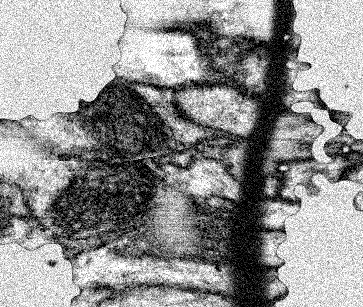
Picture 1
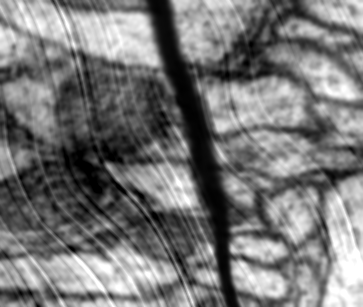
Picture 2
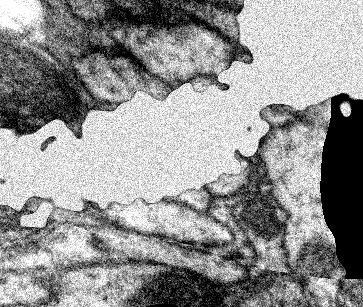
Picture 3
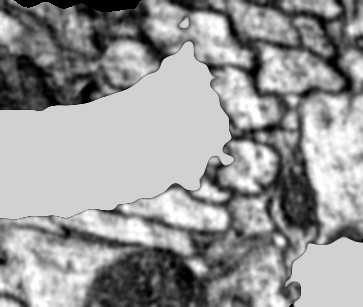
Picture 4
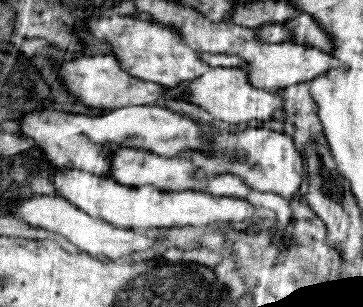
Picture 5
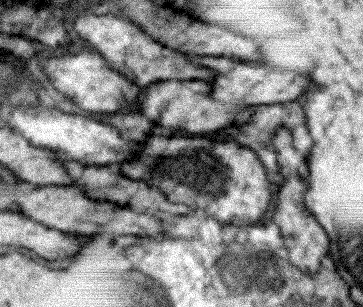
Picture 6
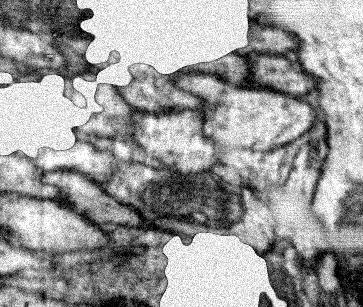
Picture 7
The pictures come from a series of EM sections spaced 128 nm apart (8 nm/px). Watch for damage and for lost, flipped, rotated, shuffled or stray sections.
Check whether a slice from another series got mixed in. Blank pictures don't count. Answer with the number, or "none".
none

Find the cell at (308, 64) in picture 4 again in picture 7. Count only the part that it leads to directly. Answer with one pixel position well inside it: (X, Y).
(255, 119)

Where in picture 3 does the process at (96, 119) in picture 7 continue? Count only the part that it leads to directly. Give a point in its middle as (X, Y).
(105, 77)

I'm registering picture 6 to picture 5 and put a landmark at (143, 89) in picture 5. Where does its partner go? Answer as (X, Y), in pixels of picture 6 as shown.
(151, 91)

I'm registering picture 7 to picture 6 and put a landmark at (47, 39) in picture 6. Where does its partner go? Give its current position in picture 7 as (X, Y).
(73, 65)

